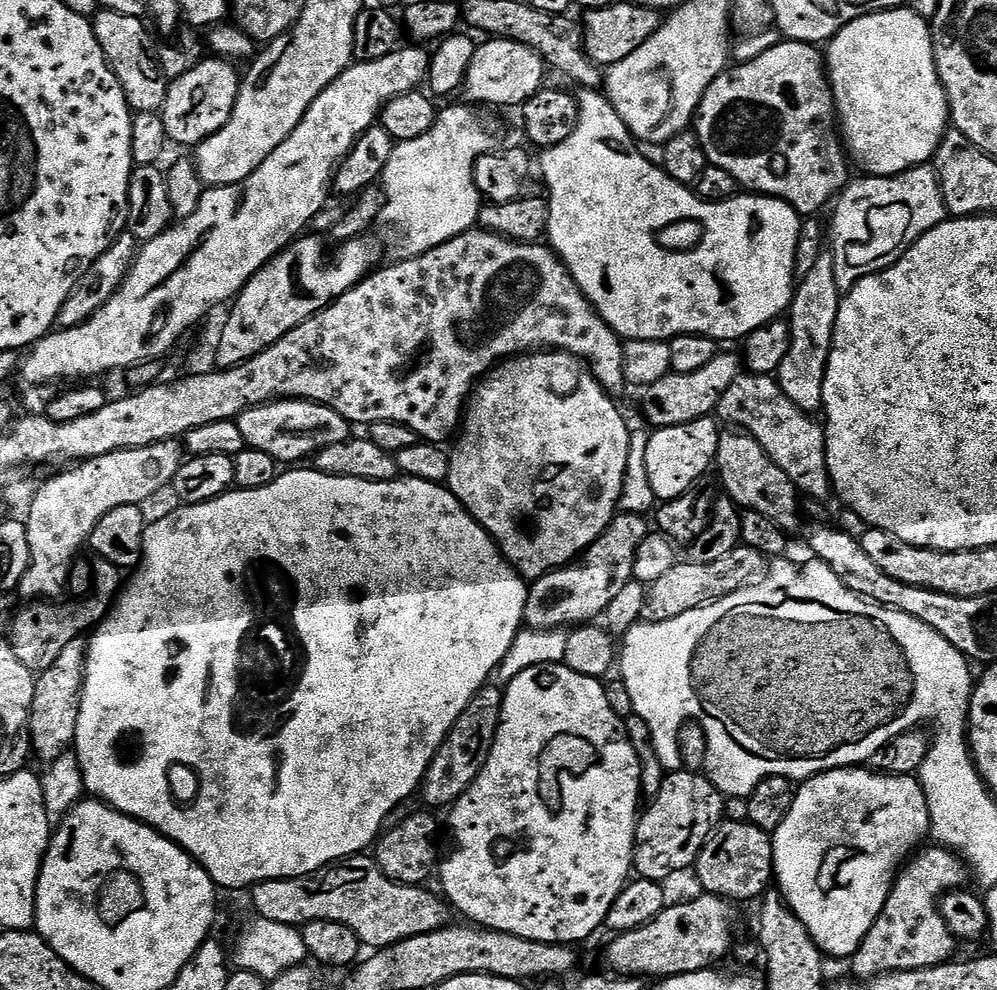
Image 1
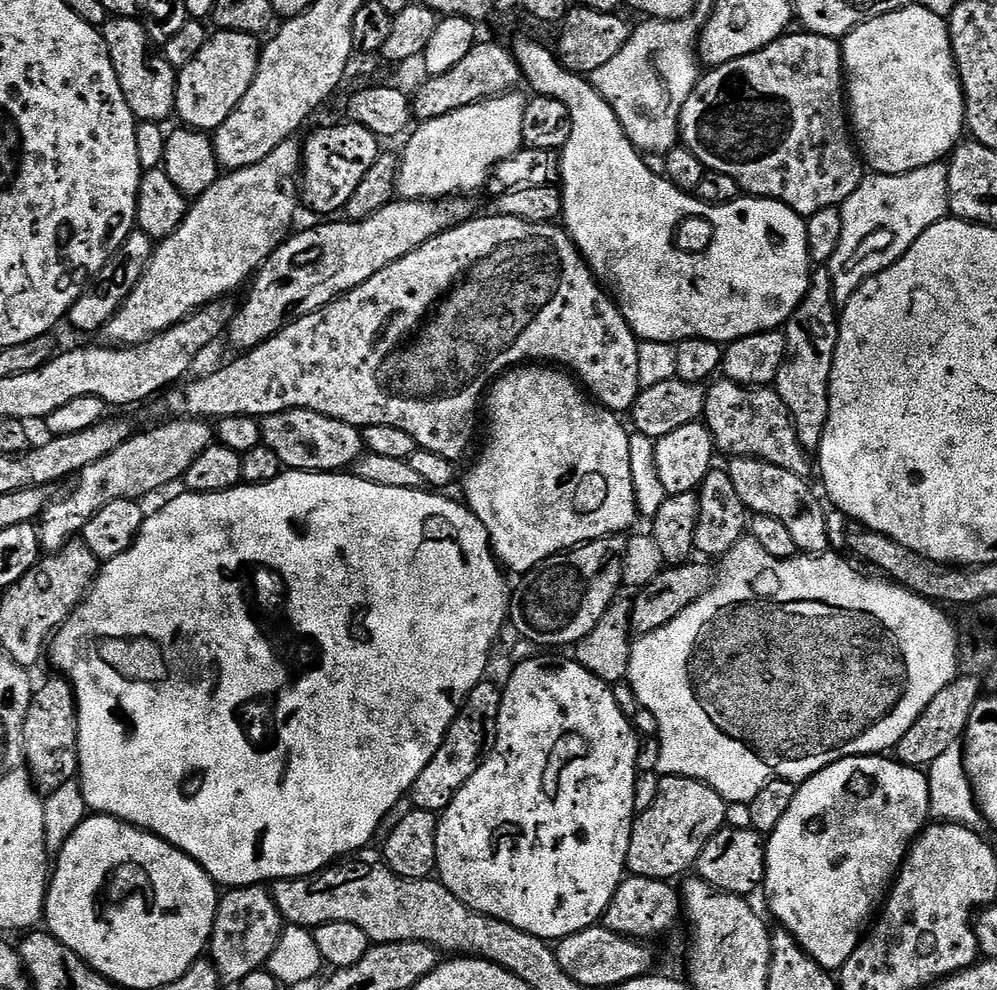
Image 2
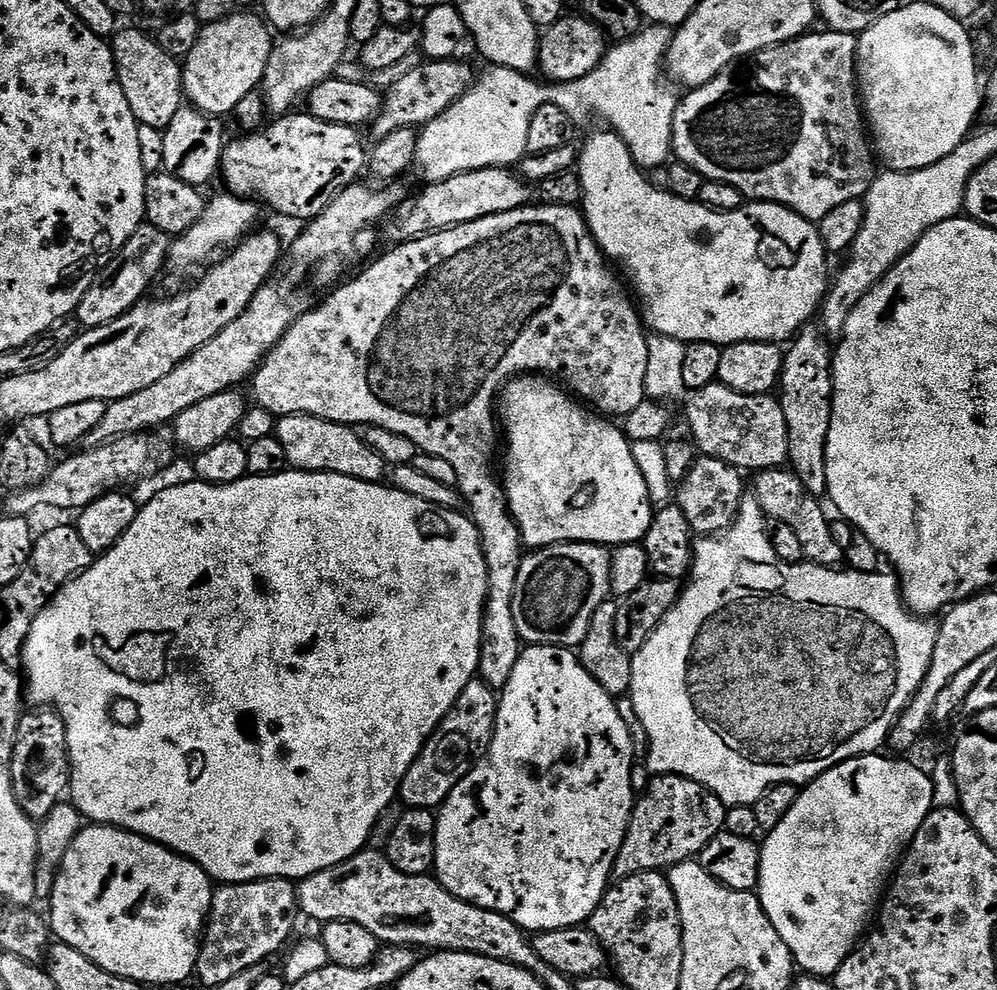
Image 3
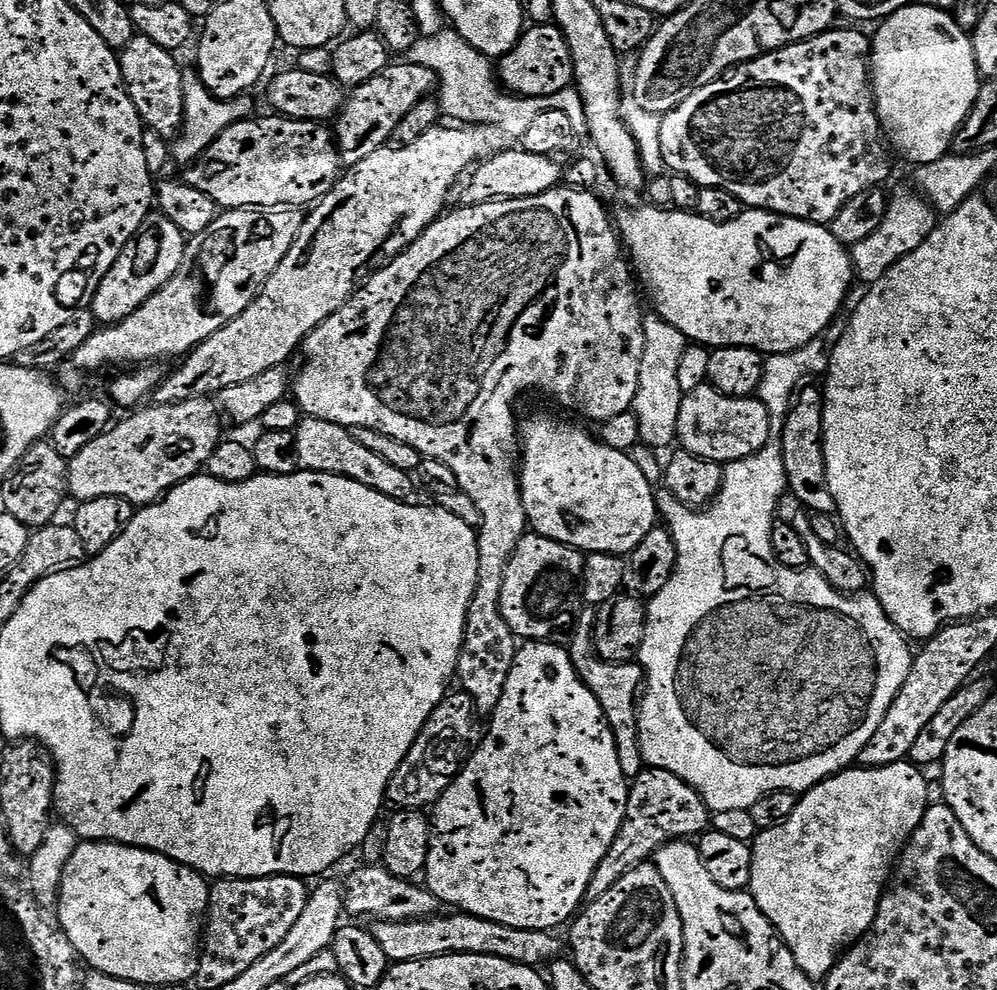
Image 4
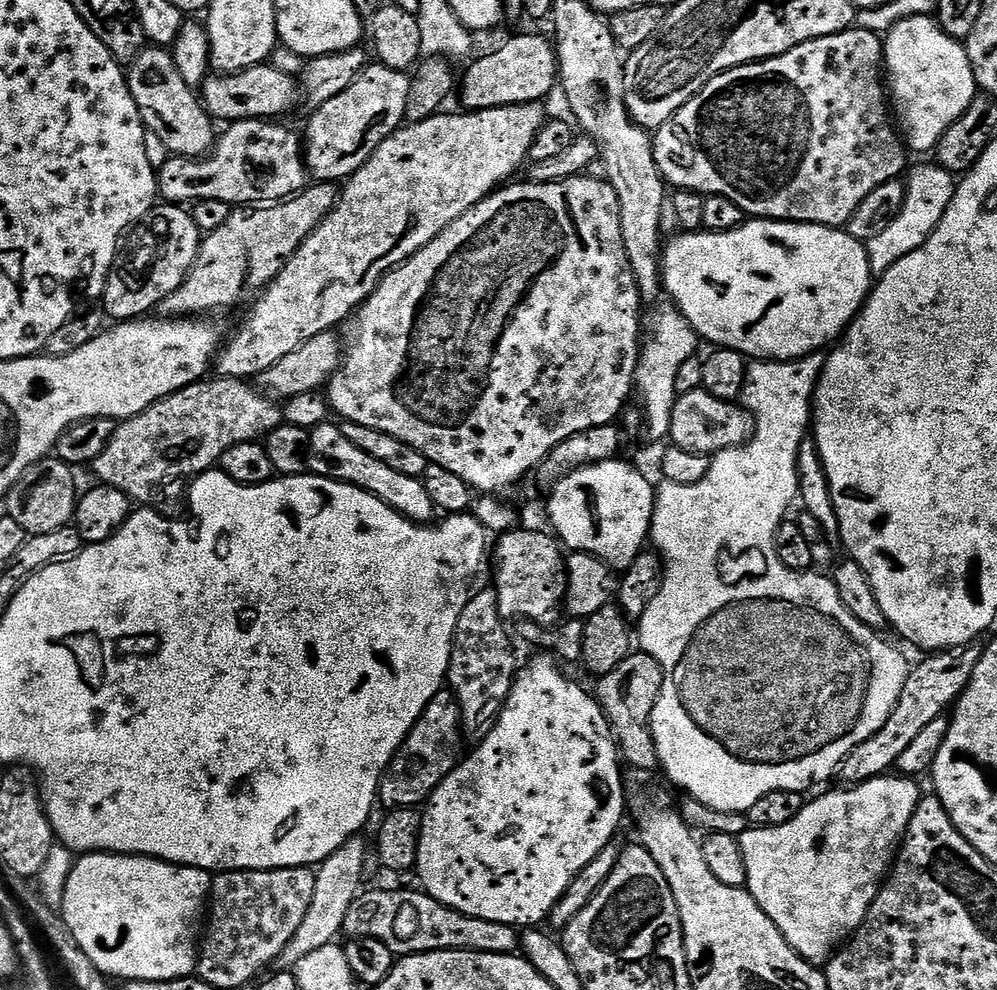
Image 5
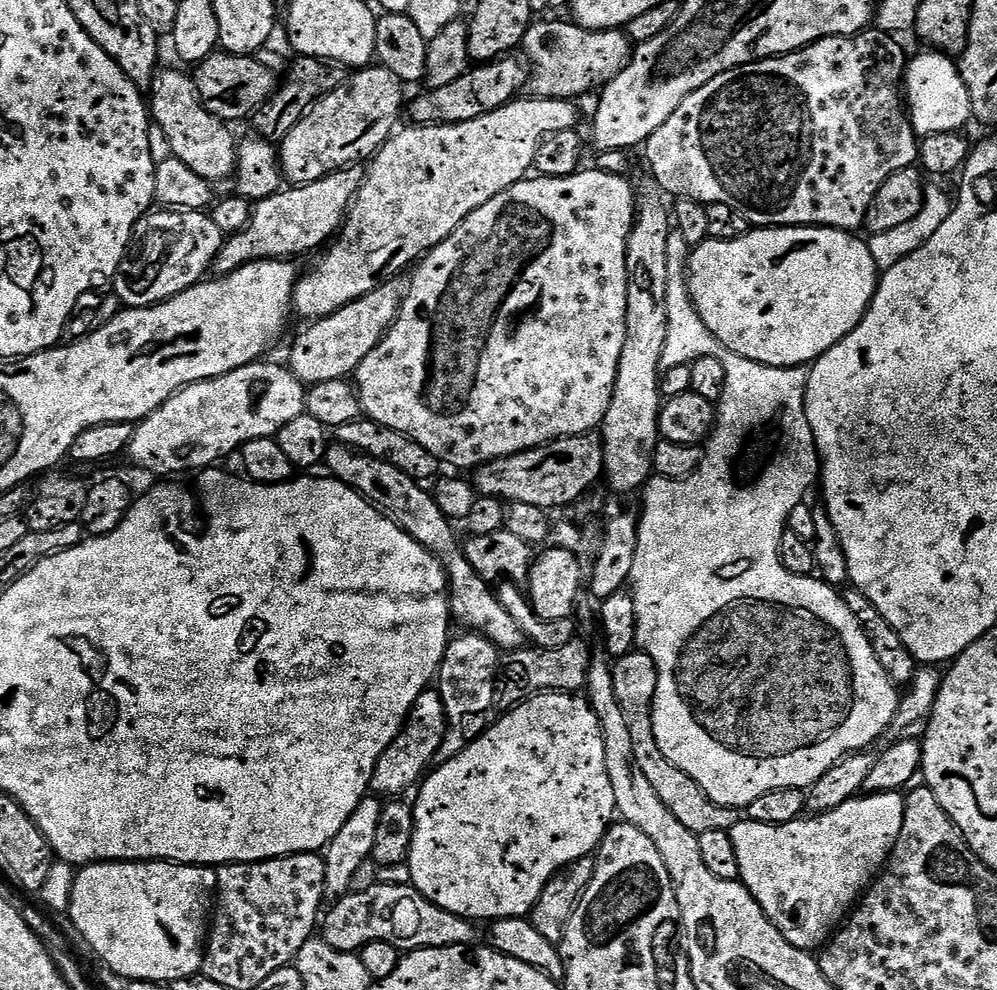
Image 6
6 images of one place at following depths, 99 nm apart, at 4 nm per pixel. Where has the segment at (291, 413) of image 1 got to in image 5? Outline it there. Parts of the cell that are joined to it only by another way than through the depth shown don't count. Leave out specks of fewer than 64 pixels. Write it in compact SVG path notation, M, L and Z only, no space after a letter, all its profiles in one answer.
M339 423L319 424L309 431L307 471L313 476L325 476L332 481L337 480L366 490L386 502L388 508L402 513L416 524L431 525L437 519L438 510L434 506L434 498L430 498L423 479L410 478L407 474L398 473L391 466L378 462L378 458L366 454L359 446L354 446L354 442L350 442L350 438L342 434Z

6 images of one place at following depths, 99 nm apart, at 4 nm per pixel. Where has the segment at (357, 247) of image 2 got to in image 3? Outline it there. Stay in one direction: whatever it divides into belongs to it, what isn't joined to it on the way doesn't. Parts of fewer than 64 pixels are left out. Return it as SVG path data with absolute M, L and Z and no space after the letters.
M483 168L473 172L460 172L454 178L446 178L437 184L428 184L420 197L411 203L405 202L383 225L389 245L405 244L419 236L457 228L460 224L486 218L490 214L502 214L506 210L518 210L529 203L528 188L508 168Z

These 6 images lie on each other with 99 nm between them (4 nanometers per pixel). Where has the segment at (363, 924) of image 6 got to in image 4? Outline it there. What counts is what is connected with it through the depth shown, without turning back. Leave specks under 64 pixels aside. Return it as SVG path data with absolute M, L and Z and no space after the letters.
M459 910L453 916L433 915L422 920L377 920L370 930L382 950L386 950L389 961L406 963L408 960L430 959L432 956L450 955L492 955L508 959L510 962L525 964L526 967L539 969L540 964L551 965L553 960L561 959L566 944L556 937L555 931L543 932L537 928L515 928L499 924L497 920L487 920L472 916Z

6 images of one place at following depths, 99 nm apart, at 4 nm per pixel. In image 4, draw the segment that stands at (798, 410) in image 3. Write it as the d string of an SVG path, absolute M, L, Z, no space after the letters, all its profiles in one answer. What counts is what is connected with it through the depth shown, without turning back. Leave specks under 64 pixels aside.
M801 387L796 393L792 408L788 411L788 419L783 421L784 440L780 444L782 450L782 462L786 466L786 478L788 479L788 492L796 495L806 507L809 513L833 515L836 511L834 494L830 494L830 482L826 482L826 458L824 457L824 393L819 387Z

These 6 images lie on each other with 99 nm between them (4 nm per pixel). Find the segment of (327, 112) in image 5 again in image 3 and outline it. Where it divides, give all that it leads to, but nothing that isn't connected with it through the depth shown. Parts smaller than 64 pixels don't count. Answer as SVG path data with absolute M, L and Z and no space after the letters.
M456 58L428 60L414 70L400 72L391 81L392 89L383 93L382 107L374 121L375 135L382 137L403 128L419 130L434 118L441 116L454 102L458 102L458 98L462 98L462 94L474 83L474 71L472 72L471 66L459 64L458 61Z

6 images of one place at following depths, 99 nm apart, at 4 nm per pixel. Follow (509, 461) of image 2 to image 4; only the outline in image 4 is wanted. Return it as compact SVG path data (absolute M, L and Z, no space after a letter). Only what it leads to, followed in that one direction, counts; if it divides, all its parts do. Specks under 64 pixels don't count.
M540 416L528 425L523 425L520 493L528 523L531 531L537 532L539 536L562 542L568 548L577 548L579 552L605 552L627 557L636 549L638 542L642 542L642 538L646 538L646 534L657 527L657 493L629 453L614 450L593 433L592 436L580 428L559 424L552 416Z

